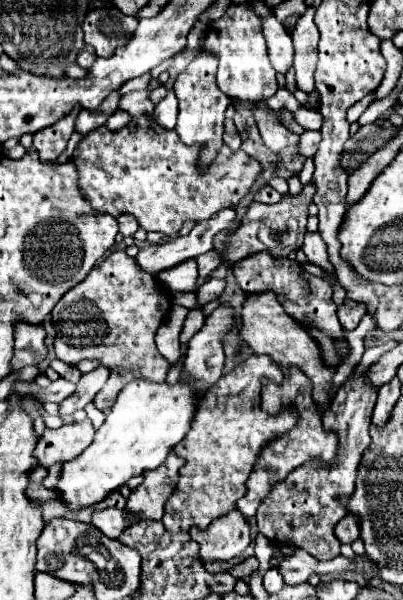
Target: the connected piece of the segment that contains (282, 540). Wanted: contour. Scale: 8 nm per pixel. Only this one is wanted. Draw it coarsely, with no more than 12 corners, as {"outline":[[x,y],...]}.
{"outline":[[339,387],[325,429],[337,457],[297,467],[257,509],[273,547],[339,555],[333,527],[355,491],[377,389]]}

